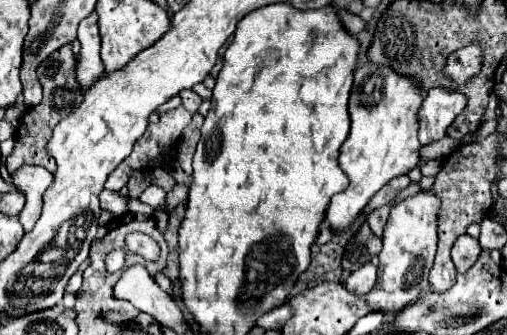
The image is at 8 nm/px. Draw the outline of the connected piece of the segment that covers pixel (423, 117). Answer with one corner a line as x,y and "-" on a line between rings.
431,89
417,113
421,145
443,139
447,127
465,109
465,105
467,99
455,89

